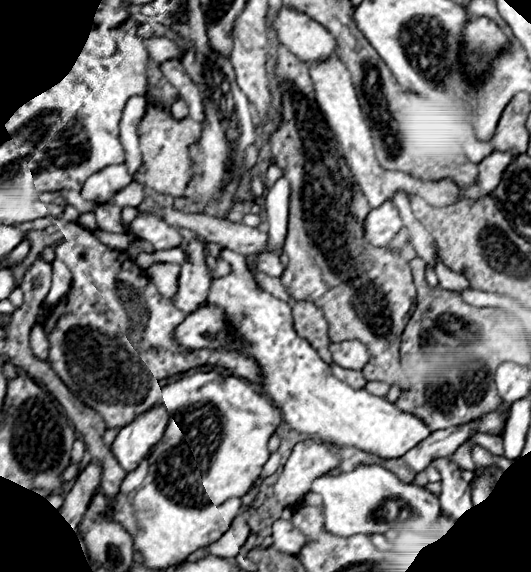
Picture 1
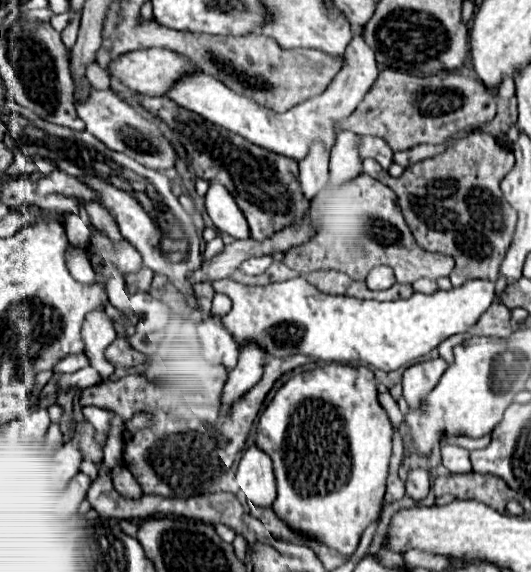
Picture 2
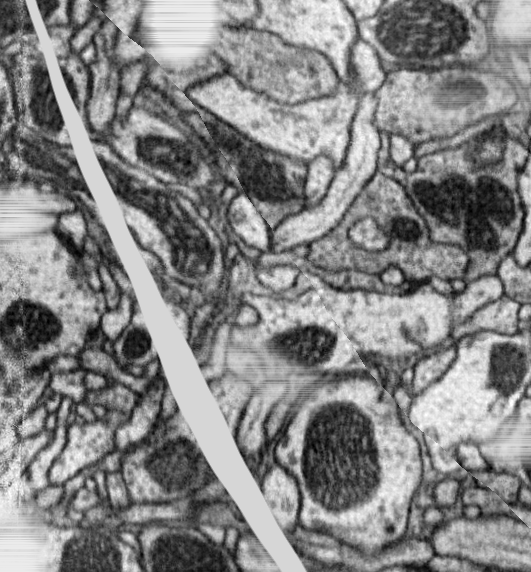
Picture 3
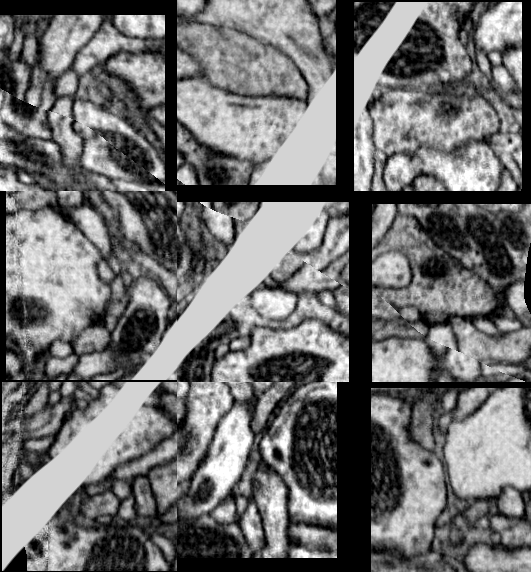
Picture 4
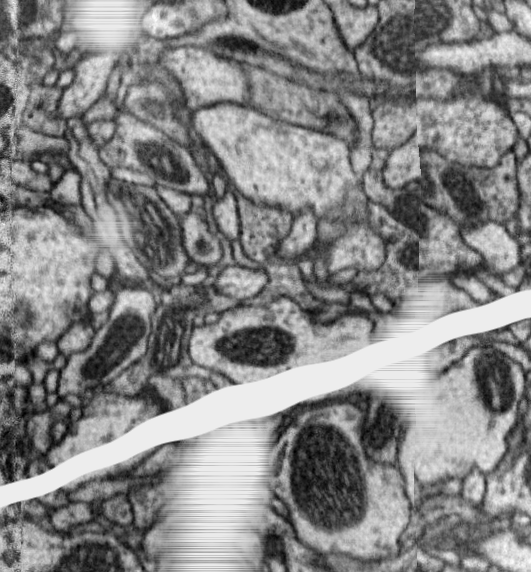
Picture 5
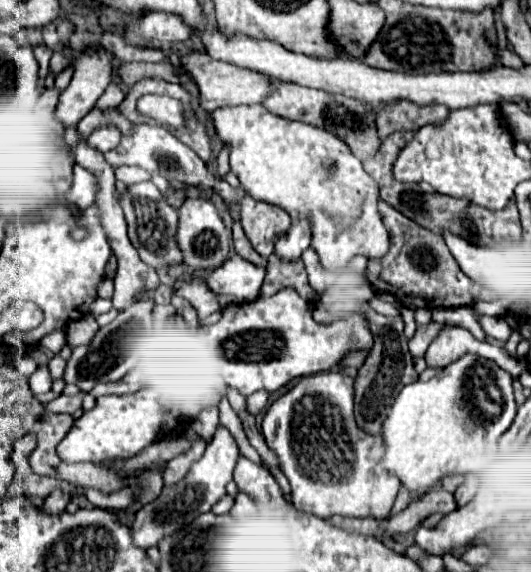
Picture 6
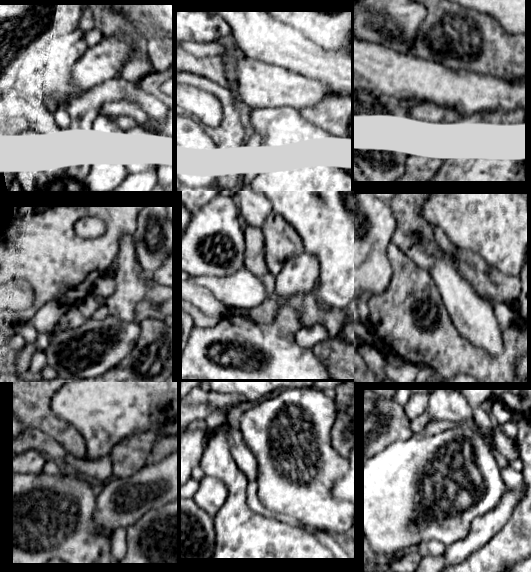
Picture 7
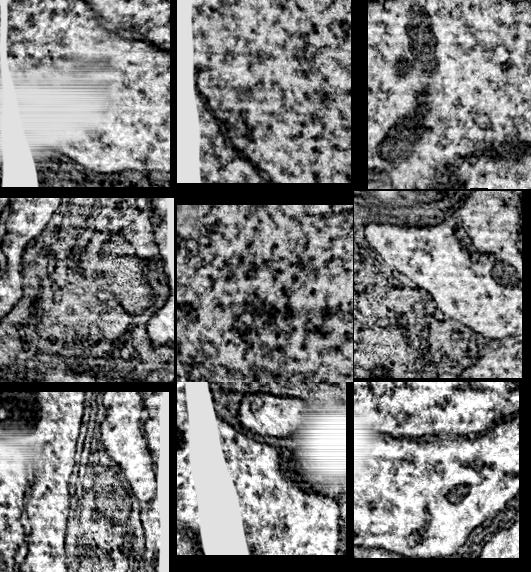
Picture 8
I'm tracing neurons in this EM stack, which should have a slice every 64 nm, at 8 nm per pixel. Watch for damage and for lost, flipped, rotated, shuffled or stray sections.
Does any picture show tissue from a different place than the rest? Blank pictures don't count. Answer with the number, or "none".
8

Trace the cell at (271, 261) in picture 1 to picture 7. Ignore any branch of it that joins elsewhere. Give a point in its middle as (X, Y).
(244, 291)

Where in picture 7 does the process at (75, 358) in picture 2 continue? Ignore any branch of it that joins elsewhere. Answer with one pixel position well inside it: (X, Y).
(46, 319)

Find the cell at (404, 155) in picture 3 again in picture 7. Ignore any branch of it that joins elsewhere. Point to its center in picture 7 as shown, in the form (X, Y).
(483, 204)

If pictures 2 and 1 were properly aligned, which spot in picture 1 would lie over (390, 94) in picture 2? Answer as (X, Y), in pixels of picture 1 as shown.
(478, 225)

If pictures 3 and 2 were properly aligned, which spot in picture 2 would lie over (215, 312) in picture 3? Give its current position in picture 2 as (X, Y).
(187, 301)

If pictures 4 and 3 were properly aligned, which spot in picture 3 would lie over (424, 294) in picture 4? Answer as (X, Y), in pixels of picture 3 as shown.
(406, 259)

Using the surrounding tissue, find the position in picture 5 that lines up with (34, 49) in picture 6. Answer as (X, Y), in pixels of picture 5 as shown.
(32, 62)

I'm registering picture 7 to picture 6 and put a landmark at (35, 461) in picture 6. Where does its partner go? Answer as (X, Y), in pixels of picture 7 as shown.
(20, 414)

